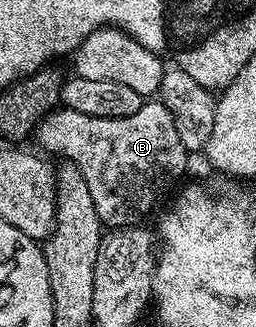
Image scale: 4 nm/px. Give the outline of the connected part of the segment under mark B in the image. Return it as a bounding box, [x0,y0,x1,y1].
[34,102,190,230]

